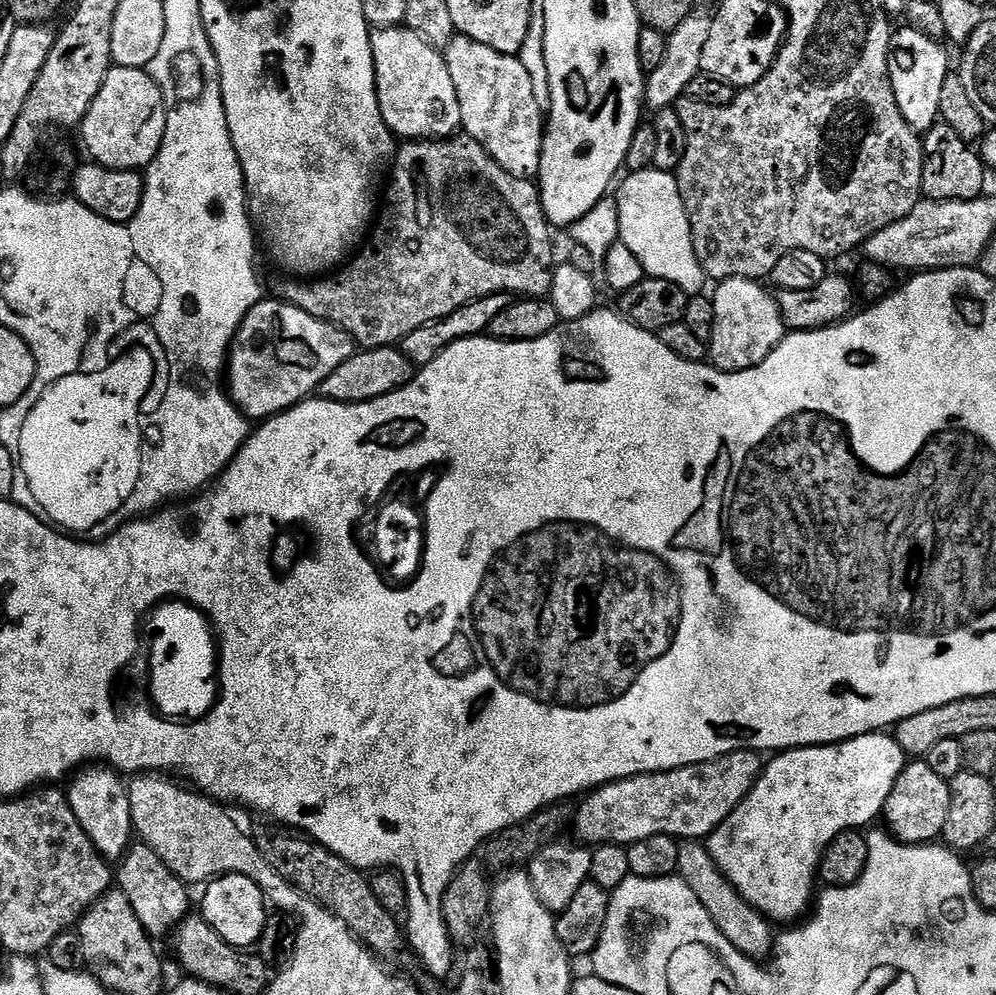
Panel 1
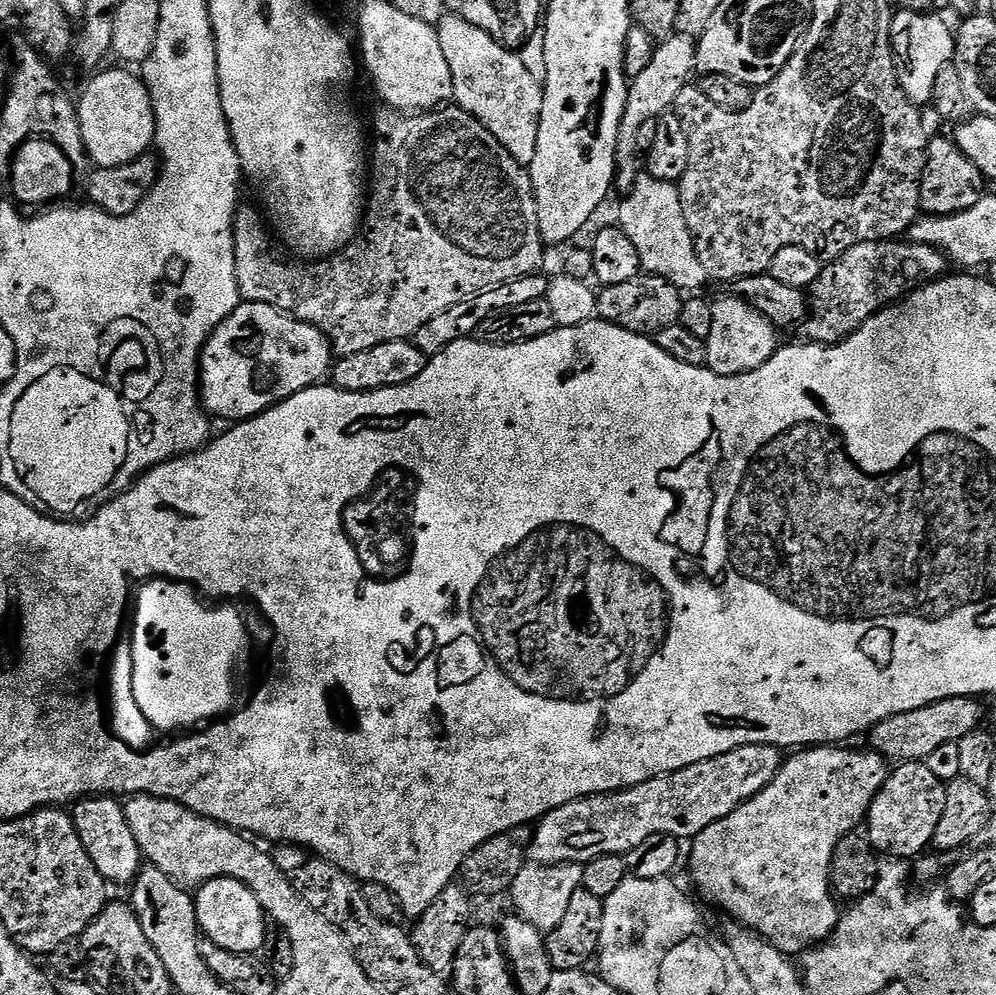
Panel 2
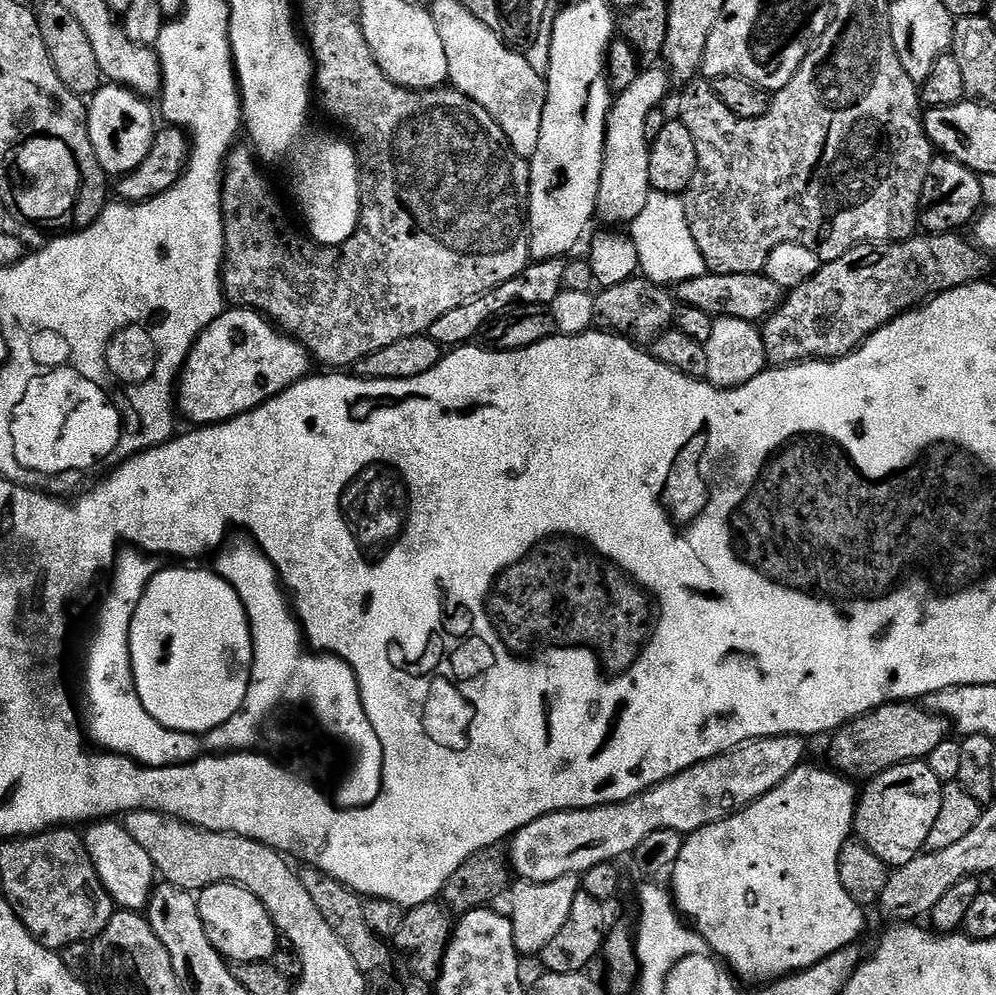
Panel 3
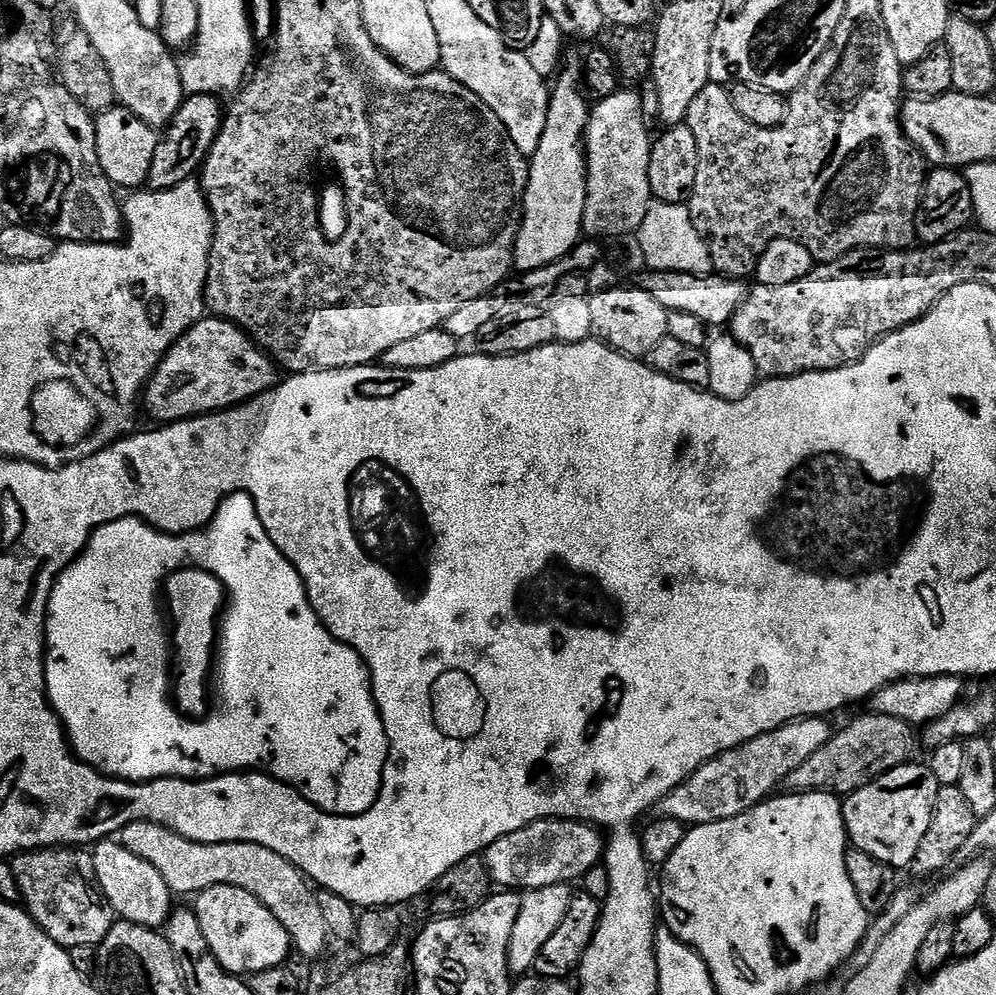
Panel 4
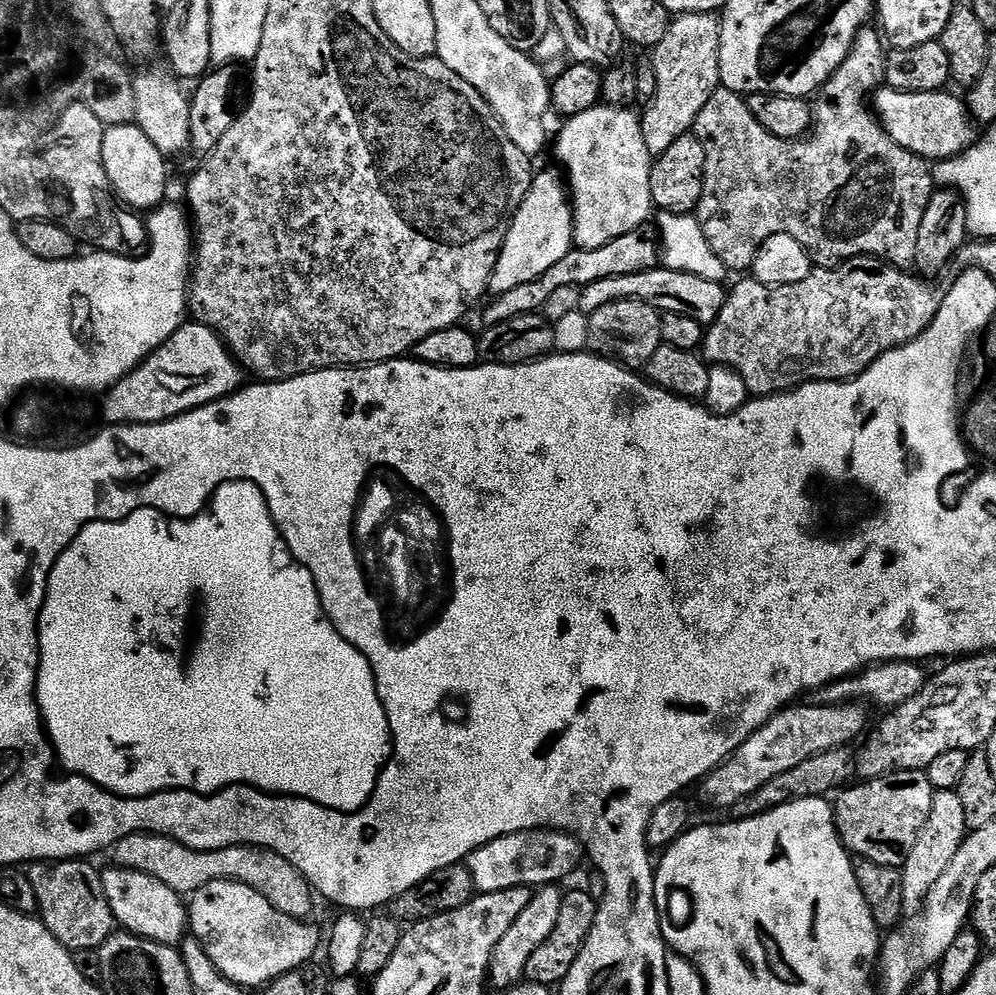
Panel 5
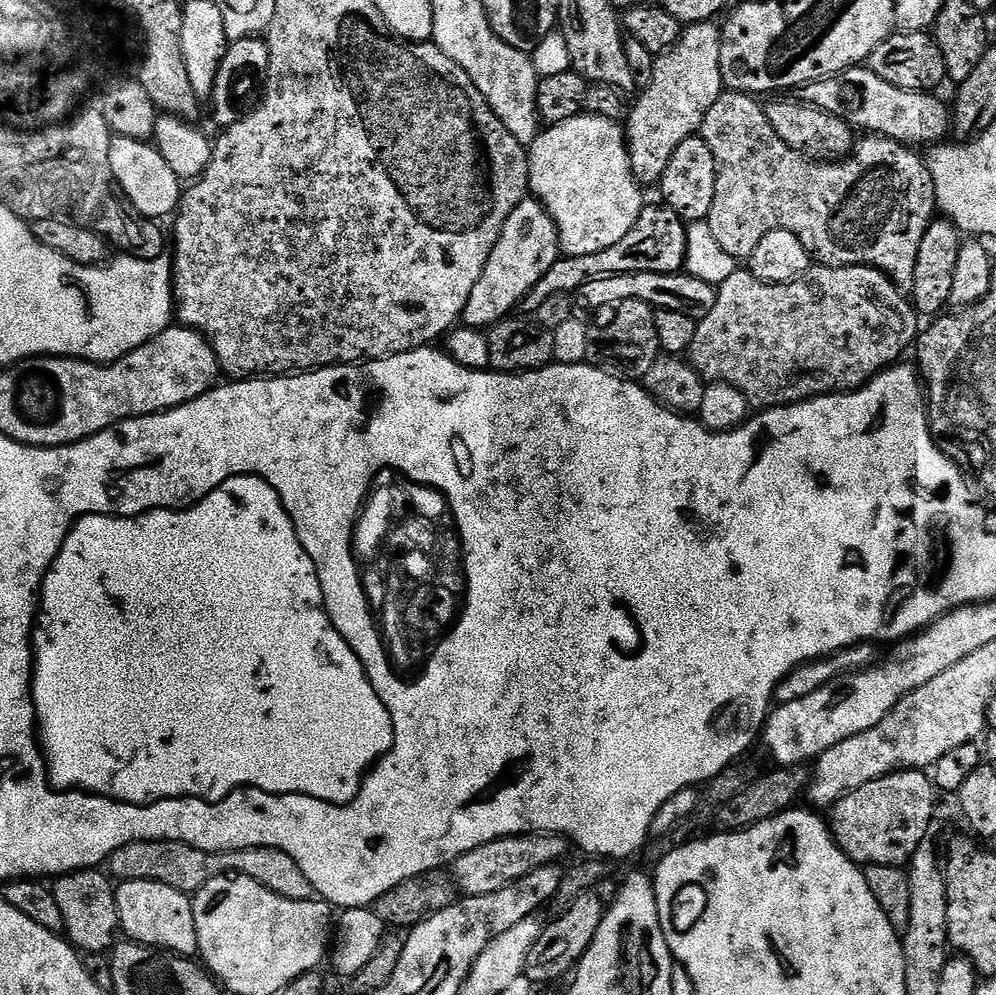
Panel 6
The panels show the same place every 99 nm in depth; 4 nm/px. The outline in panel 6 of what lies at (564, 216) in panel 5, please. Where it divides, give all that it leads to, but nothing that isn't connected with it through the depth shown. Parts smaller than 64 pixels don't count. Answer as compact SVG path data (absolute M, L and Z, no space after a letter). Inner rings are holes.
M525 198L506 218L506 226L486 262L486 270L482 270L482 278L478 278L478 286L470 290L470 302L466 302L463 323L469 328L487 329L509 315L526 293L535 286L542 274L554 266L562 253L560 235L556 223L544 205L535 198Z

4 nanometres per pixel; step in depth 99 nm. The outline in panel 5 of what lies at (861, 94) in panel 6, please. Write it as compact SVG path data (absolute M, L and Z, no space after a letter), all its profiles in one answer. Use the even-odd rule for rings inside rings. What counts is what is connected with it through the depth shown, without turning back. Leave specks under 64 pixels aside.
M884 86L875 93L874 115L898 146L929 162L952 160L976 143L978 125L968 112L967 103L950 93L945 90L910 94Z

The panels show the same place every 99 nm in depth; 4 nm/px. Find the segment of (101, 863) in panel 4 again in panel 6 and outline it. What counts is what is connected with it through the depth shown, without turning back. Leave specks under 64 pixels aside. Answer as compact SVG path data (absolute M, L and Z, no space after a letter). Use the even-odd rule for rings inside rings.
M125 880L115 885L116 909L120 928L129 941L147 944L180 958L192 958L198 952L198 934L194 930L192 901L189 893L179 892L153 880Z

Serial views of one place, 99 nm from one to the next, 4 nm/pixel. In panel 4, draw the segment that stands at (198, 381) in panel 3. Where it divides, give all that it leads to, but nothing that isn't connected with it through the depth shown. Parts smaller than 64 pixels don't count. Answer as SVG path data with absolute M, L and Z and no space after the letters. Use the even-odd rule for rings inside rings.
M205 318L199 320L185 336L178 338L178 342L174 342L172 349L164 355L142 393L142 404L148 407L149 414L156 422L167 426L180 420L193 420L196 416L208 416L211 412L223 412L225 408L234 408L237 404L246 404L256 396L269 392L277 383L276 363L248 333L229 320Z

